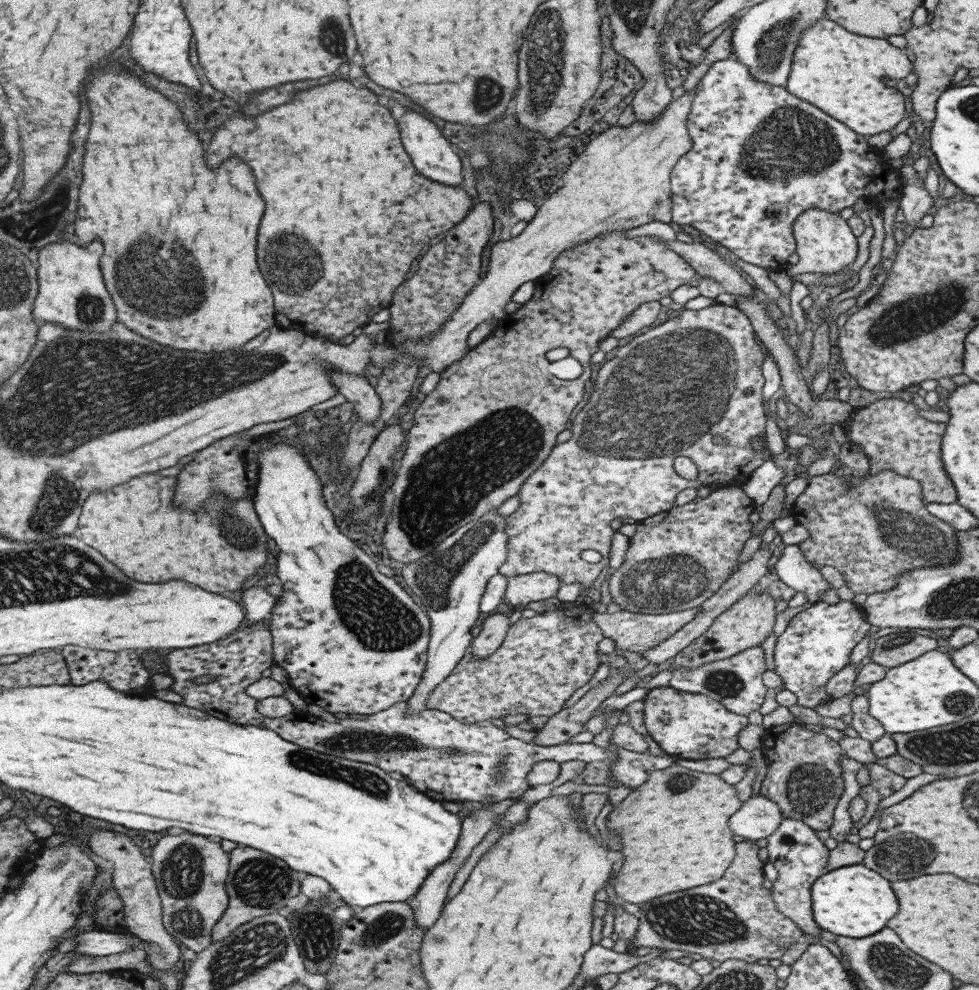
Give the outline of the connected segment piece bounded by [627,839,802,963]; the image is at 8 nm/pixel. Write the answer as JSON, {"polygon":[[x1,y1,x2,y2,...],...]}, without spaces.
{"polygon":[[740,840,734,844,735,854,731,864,727,866,725,874,705,884,695,886,691,890,679,890,673,894,663,894,659,898,653,898,638,905,636,933,630,945,661,948,665,950,682,950,687,953,695,952,702,958,712,958,719,962,729,959,752,963,759,958,779,959,788,949,788,945,797,942,802,936,802,930,786,916,783,916,773,904,768,889,761,886,763,881,762,866,764,862,757,857,759,849,755,842]]}

